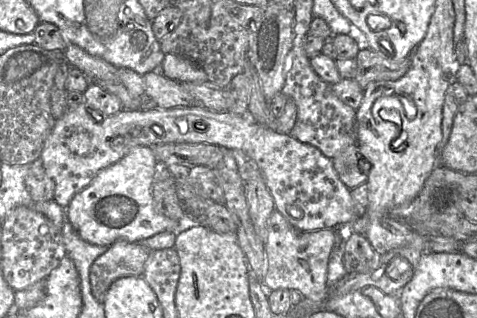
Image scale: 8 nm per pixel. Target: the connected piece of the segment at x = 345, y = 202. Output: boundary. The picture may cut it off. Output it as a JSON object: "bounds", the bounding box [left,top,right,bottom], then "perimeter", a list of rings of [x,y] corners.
{"bounds":[40,104,366,231],"perimeter":[[[83,104],[79,105],[76,108],[67,108],[65,113],[60,118],[56,119],[54,127],[44,143],[40,160],[43,163],[47,175],[55,183],[54,201],[56,201],[61,207],[67,208],[75,194],[77,194],[85,187],[87,187],[100,171],[121,160],[132,148],[136,146],[154,147],[158,144],[163,144],[163,143],[208,143],[208,144],[218,145],[226,149],[230,149],[238,154],[243,155],[246,159],[252,161],[252,163],[254,163],[256,168],[262,174],[266,186],[273,197],[275,210],[279,211],[292,226],[294,226],[299,230],[315,231],[320,229],[336,229],[337,227],[344,227],[343,225],[352,223],[352,221],[354,221],[356,218],[359,218],[366,211],[366,209],[360,208],[354,202],[351,194],[352,189],[349,189],[340,180],[333,166],[332,159],[325,156],[318,148],[310,144],[298,141],[291,134],[282,134],[273,130],[272,128],[263,126],[260,123],[256,122],[254,119],[252,119],[249,115],[236,115],[228,111],[214,112],[202,107],[201,105],[194,105],[187,108],[172,108],[172,109],[161,109],[161,108],[153,108],[149,110],[122,109],[114,115],[106,116],[105,119],[102,120],[101,122],[95,121],[87,113]]]}

